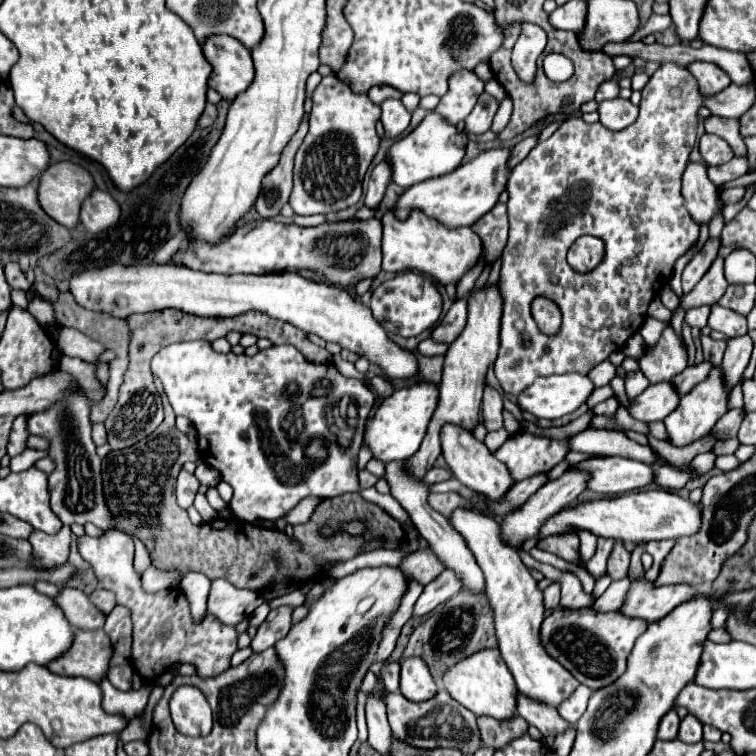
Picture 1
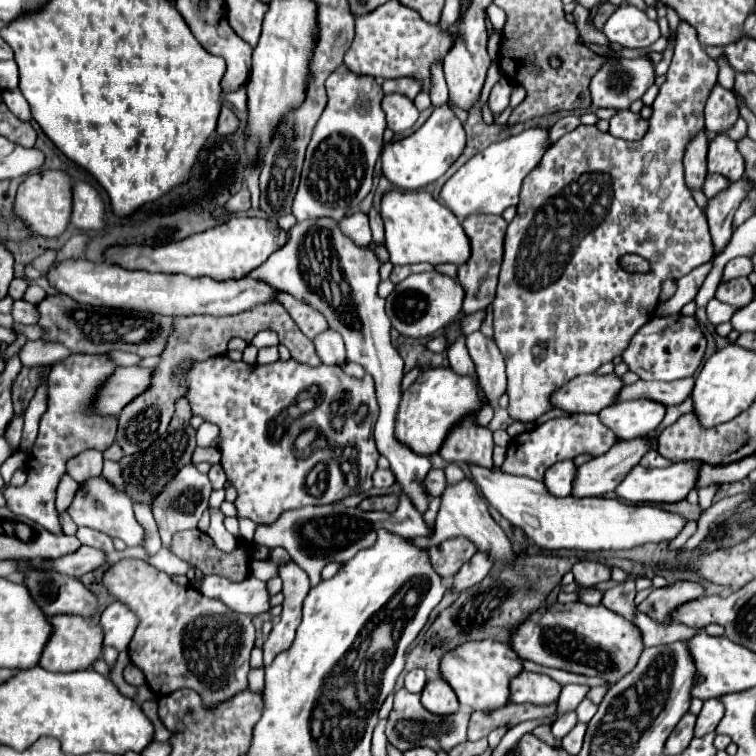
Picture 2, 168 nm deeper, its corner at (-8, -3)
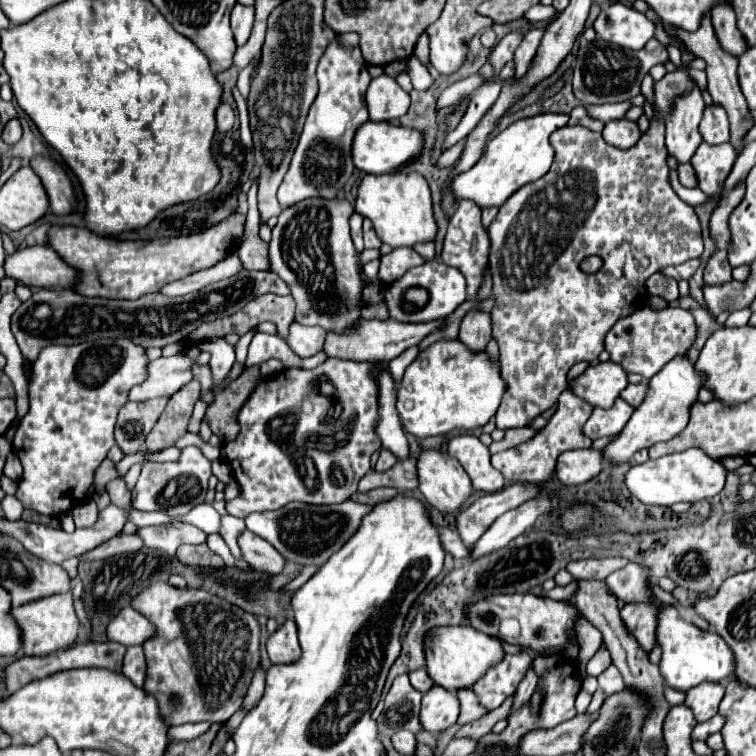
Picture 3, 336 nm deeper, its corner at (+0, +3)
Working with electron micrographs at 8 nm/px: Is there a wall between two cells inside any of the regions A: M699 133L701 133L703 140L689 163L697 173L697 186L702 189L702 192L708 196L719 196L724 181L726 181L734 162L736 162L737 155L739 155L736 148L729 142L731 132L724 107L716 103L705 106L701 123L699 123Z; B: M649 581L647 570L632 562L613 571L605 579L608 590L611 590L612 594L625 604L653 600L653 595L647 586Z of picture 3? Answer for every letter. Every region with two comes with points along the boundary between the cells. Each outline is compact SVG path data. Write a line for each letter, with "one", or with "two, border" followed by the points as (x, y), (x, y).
A: two, border (702, 140), (710, 144), (728, 142)
B: one

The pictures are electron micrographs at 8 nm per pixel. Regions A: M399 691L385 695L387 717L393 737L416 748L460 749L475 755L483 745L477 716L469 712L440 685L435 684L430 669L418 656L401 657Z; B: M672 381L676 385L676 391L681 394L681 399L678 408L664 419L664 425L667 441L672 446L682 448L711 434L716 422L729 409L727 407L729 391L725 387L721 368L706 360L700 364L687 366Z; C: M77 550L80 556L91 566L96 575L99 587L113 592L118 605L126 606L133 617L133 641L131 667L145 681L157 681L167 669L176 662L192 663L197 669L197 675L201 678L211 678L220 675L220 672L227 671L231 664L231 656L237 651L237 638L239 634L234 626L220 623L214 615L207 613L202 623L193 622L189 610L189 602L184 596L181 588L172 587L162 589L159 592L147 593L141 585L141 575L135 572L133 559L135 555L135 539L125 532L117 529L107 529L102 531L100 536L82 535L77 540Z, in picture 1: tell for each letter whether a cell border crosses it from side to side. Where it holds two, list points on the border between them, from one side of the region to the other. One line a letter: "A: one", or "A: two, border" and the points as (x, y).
A: two, border (441, 687), (432, 697), (422, 701), (412, 701), (398, 691)
B: two, border (717, 367), (689, 391), (681, 395)
C: one

